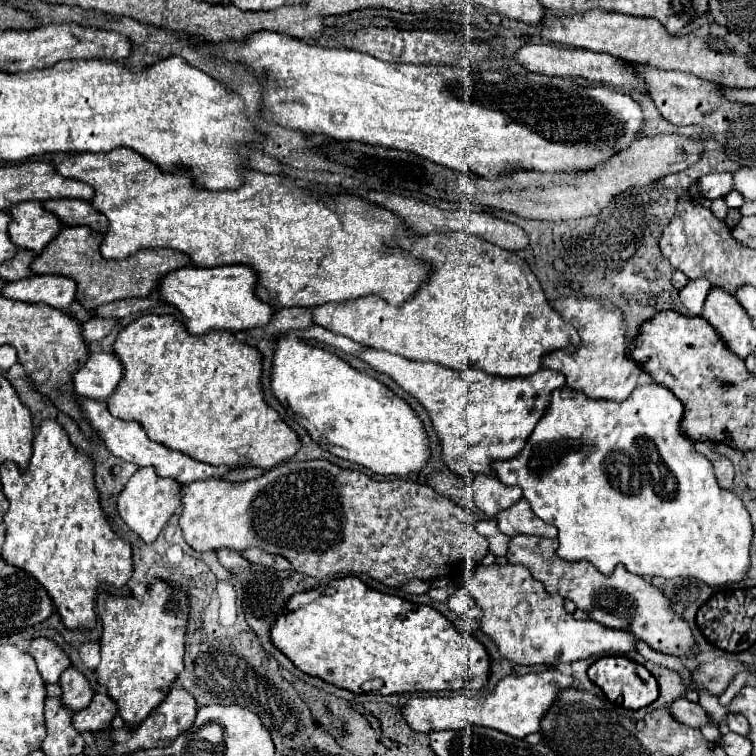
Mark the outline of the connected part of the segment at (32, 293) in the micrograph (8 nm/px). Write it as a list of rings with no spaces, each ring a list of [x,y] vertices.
[[[32,275],[16,283],[6,283],[2,287],[2,295],[24,303],[44,303],[66,311],[76,297],[76,283],[62,275]]]

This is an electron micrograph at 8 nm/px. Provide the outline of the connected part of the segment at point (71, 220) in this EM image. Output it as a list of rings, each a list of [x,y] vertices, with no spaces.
[[[50,199],[42,203],[50,213],[54,213],[64,225],[88,225],[94,231],[106,231],[106,217],[92,205],[80,199]]]

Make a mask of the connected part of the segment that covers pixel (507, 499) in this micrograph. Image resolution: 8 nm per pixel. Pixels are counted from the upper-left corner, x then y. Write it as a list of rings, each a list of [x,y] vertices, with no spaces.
[[[476,475],[472,481],[472,493],[474,503],[480,511],[484,511],[488,517],[494,517],[502,509],[514,505],[518,499],[522,499],[522,491],[516,487],[506,487],[498,481],[494,475]]]

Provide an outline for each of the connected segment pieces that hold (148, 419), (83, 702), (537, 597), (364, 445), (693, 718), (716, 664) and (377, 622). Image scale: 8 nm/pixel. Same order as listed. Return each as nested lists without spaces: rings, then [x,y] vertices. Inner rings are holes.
[[[142,315],[118,333],[112,349],[124,365],[124,379],[106,399],[106,405],[114,417],[138,421],[152,441],[210,465],[248,465],[262,469],[272,469],[288,461],[300,449],[298,435],[264,401],[260,387],[260,353],[240,343],[234,333],[218,331],[206,333],[206,337],[194,337],[186,325],[172,315]]]
[[[68,667],[62,677],[60,677],[60,687],[62,687],[62,695],[60,695],[60,701],[66,709],[72,709],[72,711],[80,711],[80,709],[86,709],[88,703],[92,701],[94,697],[94,691],[90,687],[90,683],[86,681],[86,677],[76,671],[74,667]]]
[[[480,565],[478,573],[468,581],[468,589],[482,609],[480,629],[498,647],[498,653],[520,665],[550,665],[574,663],[588,657],[628,653],[636,647],[630,631],[608,629],[592,619],[576,621],[566,613],[562,597],[546,593],[544,585],[530,577],[522,565]]]
[[[290,331],[278,337],[270,375],[272,395],[290,411],[290,417],[302,425],[324,451],[378,475],[404,477],[412,471],[420,471],[428,463],[430,449],[424,425],[412,407],[386,385],[356,371],[338,355],[308,345],[298,333],[300,331]],[[294,399],[298,405],[292,405]]]
[[[684,695],[672,701],[672,705],[670,705],[670,713],[672,713],[672,717],[678,719],[680,723],[684,723],[684,725],[692,725],[692,727],[702,727],[706,721],[712,721],[712,719],[704,713],[704,709],[702,709],[700,705],[690,703]]]
[[[716,657],[712,663],[702,663],[702,673],[692,673],[692,681],[702,691],[708,691],[718,697],[726,691],[732,677],[736,677],[742,669],[750,667],[744,663],[726,661],[726,657]]]
[[[358,577],[334,579],[306,593],[294,593],[282,609],[282,617],[270,629],[272,645],[282,651],[294,667],[326,683],[362,693],[360,685],[380,677],[384,681],[380,693],[414,693],[414,691],[448,691],[448,689],[482,689],[488,681],[490,661],[482,643],[464,637],[444,615],[428,605],[414,605],[396,595],[370,589]]]

